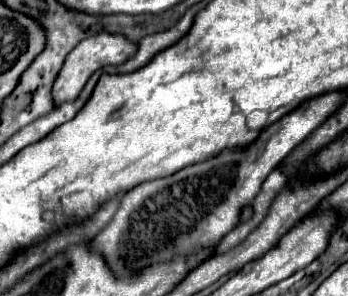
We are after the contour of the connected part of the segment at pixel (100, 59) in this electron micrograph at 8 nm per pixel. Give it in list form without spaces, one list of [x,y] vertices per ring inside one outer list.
[[[103,31],[103,33],[97,33],[97,35],[93,35],[93,37],[83,39],[83,41],[67,55],[67,59],[65,59],[65,65],[63,65],[61,73],[59,73],[59,79],[57,79],[55,87],[53,87],[53,99],[55,99],[55,103],[73,101],[73,99],[79,95],[79,91],[83,89],[83,85],[87,83],[87,79],[89,79],[97,69],[101,69],[101,67],[105,67],[105,65],[121,65],[121,63],[125,63],[127,59],[131,59],[131,57],[137,53],[137,49],[139,49],[139,45],[133,43],[131,39],[127,39],[127,37],[121,35],[121,33],[107,33],[107,31]]]

